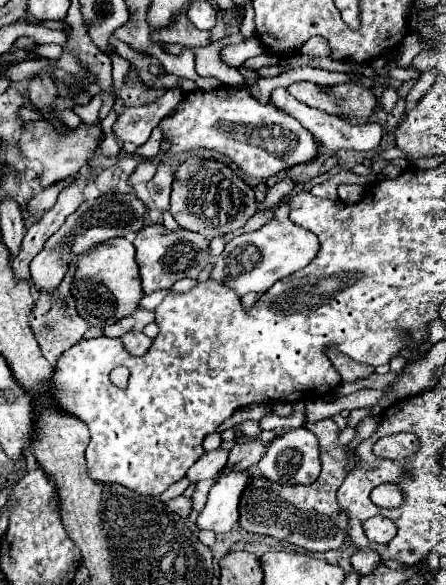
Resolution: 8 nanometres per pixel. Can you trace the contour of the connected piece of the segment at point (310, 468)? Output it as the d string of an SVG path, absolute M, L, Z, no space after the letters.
M306 428L290 430L268 444L268 452L258 462L258 474L270 482L280 482L288 486L314 484L320 476L320 448L316 436Z

